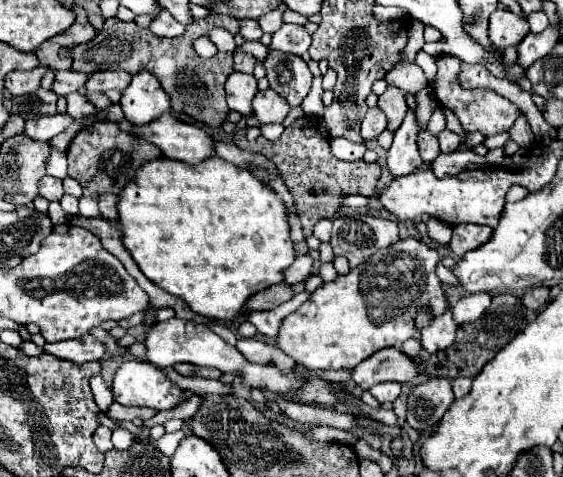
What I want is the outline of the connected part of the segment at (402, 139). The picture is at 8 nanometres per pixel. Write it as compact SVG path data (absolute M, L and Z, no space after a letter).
M409 107L407 117L403 119L401 127L395 131L393 145L387 151L387 167L395 177L415 173L423 165L423 159L419 157L419 147L417 147L419 133L421 133L421 125L417 121L417 111Z

